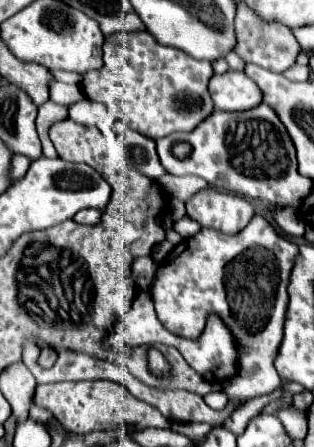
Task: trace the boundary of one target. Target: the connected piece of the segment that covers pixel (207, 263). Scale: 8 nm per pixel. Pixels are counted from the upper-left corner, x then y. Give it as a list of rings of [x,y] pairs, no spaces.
[[[254,215],[236,235],[200,229],[196,235],[178,243],[156,271],[150,293],[158,319],[168,331],[190,339],[200,337],[206,317],[218,313],[238,339],[242,347],[242,371],[224,387],[230,403],[242,405],[254,397],[270,395],[280,387],[274,357],[282,341],[288,303],[286,287],[290,283],[296,253],[298,247],[292,241],[284,239],[264,217]]]

